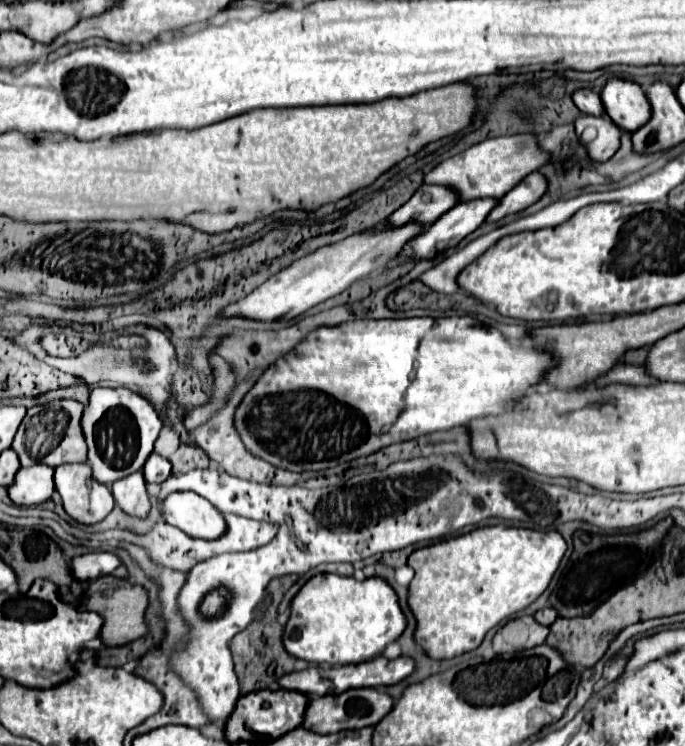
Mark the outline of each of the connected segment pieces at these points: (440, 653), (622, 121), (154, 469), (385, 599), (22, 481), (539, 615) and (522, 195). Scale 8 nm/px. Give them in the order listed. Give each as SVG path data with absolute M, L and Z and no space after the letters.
M505 526L477 528L469 534L415 550L407 560L407 564L415 570L415 578L409 584L407 598L409 608L417 620L413 634L415 642L433 660L445 660L475 650L493 626L497 626L501 620L507 620L511 614L527 608L545 592L565 550L567 544L559 532L537 532Z
M609 80L601 92L601 100L609 118L629 134L649 120L649 100L645 100L645 90L635 82Z
M153 452L149 456L149 460L145 462L143 472L145 472L145 480L147 482L161 484L161 482L165 482L171 476L171 464L169 464L169 460L165 460L165 458L161 458L159 454Z
M317 574L291 600L283 644L291 656L311 664L359 664L379 656L389 642L395 642L403 634L405 626L397 596L385 580L367 578L357 582L339 574Z
M35 464L21 468L15 476L13 486L9 486L9 498L17 506L35 506L51 498L55 492L53 468L45 464Z
M543 608L543 610L535 612L533 618L535 618L539 624L543 624L543 626L551 626L551 624L557 620L557 612L553 612L553 608Z
M533 172L529 176L525 176L525 180L521 180L521 184L517 184L511 192L507 192L501 202L497 204L497 208L489 214L487 222L495 222L501 220L507 214L515 214L525 210L527 206L535 204L545 192L547 192L545 184L545 176L541 176L541 172Z

